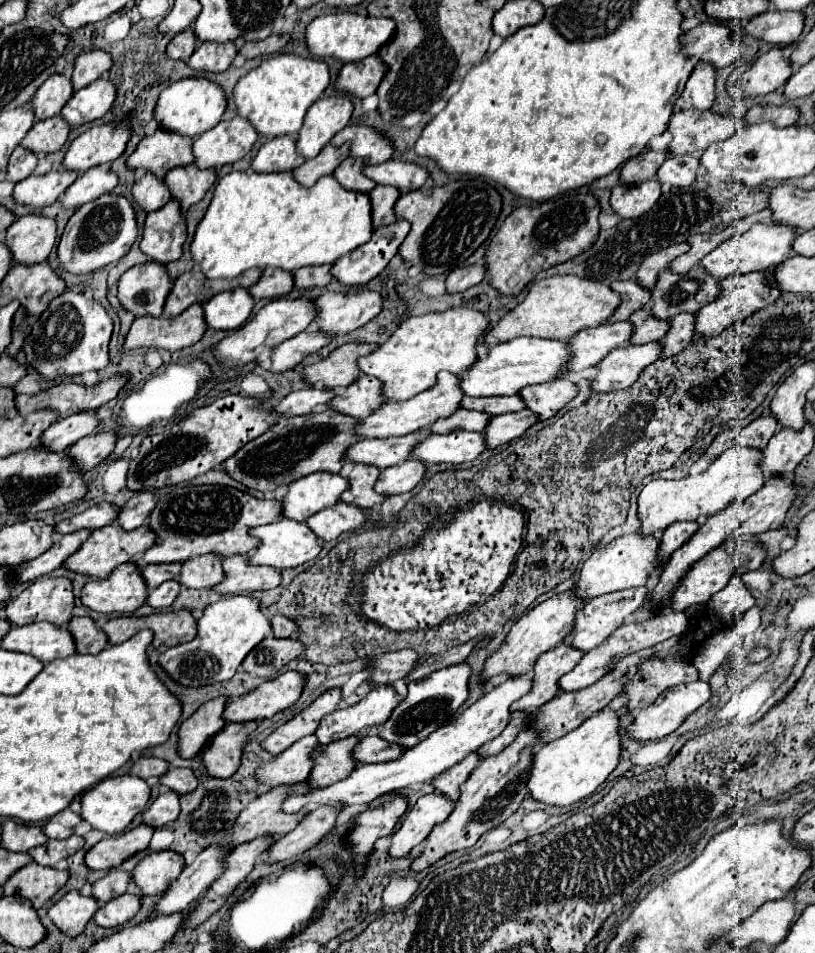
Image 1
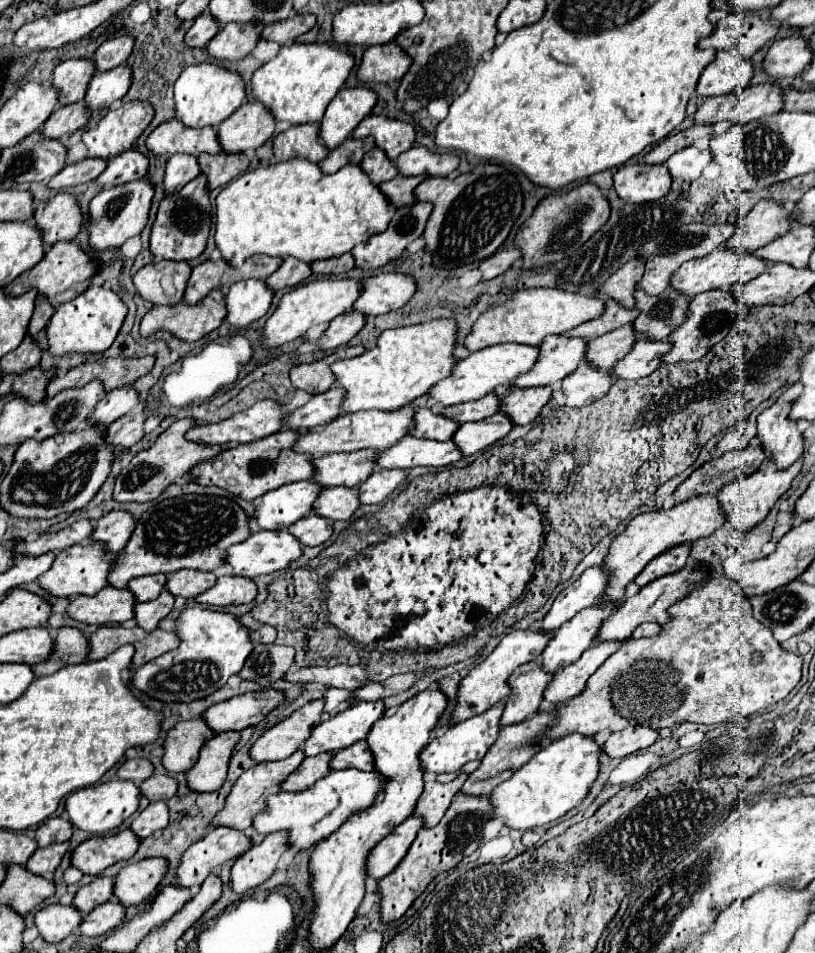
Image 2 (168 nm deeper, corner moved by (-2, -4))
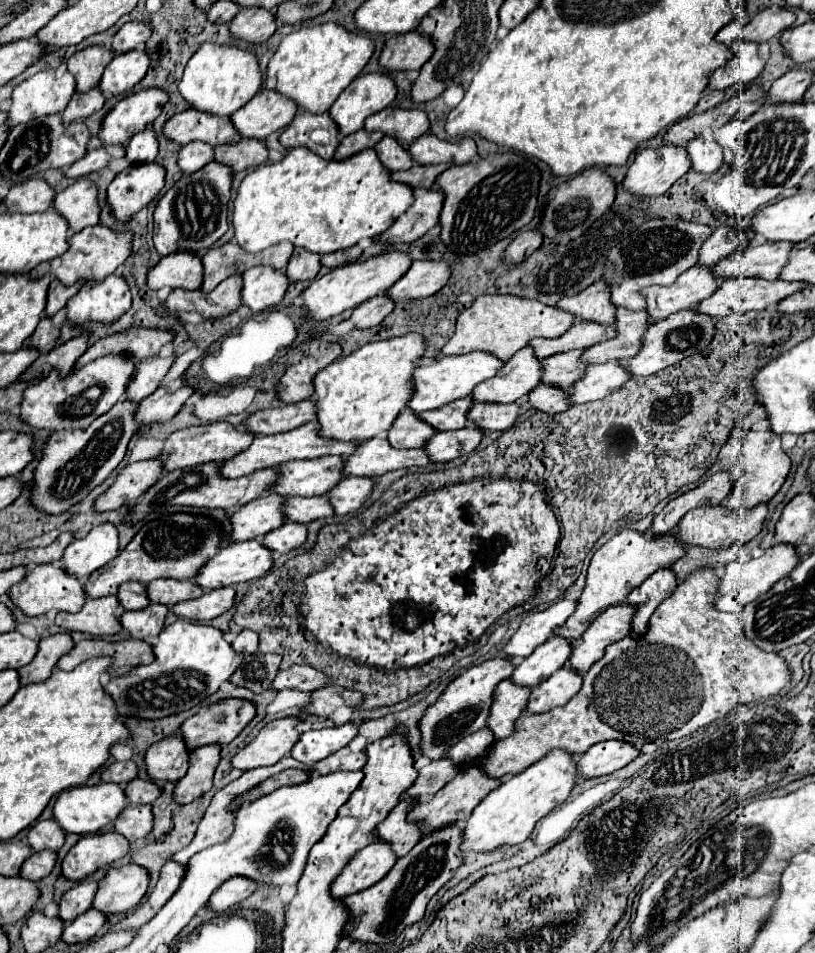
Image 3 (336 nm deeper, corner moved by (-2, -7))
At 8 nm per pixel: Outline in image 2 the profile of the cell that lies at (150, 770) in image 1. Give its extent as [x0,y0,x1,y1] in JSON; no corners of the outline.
[116,757,154,783]

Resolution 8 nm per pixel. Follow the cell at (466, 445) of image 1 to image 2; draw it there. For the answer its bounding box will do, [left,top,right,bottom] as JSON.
[376,437,462,469]

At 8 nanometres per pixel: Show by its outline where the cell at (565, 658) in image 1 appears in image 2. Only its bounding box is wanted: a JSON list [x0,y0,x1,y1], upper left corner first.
[500,663,552,725]

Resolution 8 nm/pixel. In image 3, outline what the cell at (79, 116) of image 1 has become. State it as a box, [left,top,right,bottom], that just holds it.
[98,50,150,96]

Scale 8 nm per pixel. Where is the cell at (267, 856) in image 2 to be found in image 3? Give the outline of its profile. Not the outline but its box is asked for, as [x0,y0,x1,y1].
[208,876,258,912]

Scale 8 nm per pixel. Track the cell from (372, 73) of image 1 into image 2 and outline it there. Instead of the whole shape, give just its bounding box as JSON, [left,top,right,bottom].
[358,41,410,83]

